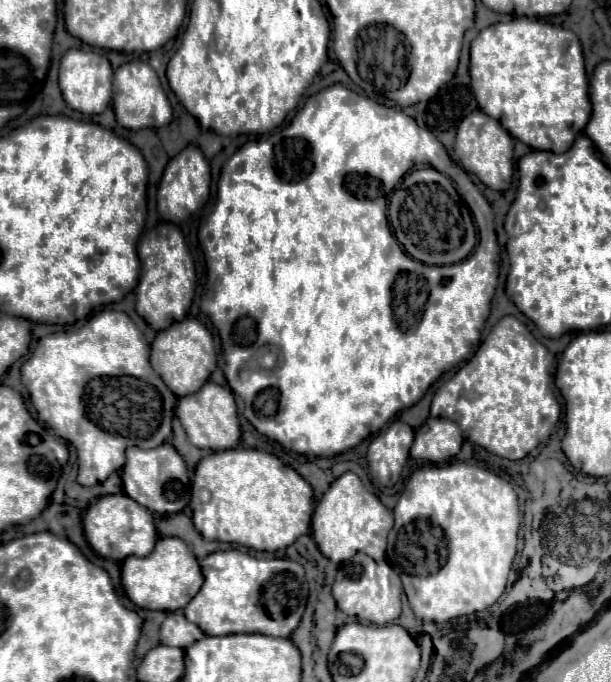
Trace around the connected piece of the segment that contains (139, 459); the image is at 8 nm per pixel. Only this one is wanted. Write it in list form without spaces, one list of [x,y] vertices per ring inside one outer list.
[[[170,444],[158,446],[156,450],[140,450],[138,446],[132,446],[122,468],[122,484],[124,492],[150,512],[174,514],[182,512],[190,502],[190,480],[186,472],[186,462]]]

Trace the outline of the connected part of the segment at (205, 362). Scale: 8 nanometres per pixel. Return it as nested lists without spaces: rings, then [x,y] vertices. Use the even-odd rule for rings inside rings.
[[[186,318],[182,322],[174,322],[168,330],[160,330],[152,342],[150,362],[156,374],[164,380],[164,384],[176,394],[186,396],[200,390],[200,386],[210,378],[216,368],[216,352],[214,342],[206,326],[202,326],[194,318]]]

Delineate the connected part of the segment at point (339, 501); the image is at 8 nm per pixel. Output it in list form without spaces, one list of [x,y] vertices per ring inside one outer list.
[[[344,472],[340,478],[336,478],[312,514],[312,538],[316,540],[320,552],[332,562],[344,562],[358,550],[366,552],[376,562],[382,562],[386,538],[392,526],[392,510],[388,510],[372,492],[368,492],[354,472]]]

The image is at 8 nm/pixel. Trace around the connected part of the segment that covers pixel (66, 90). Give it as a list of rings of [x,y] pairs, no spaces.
[[[74,48],[60,60],[60,90],[66,104],[82,114],[100,114],[108,108],[112,98],[112,66],[108,58],[93,50]]]

